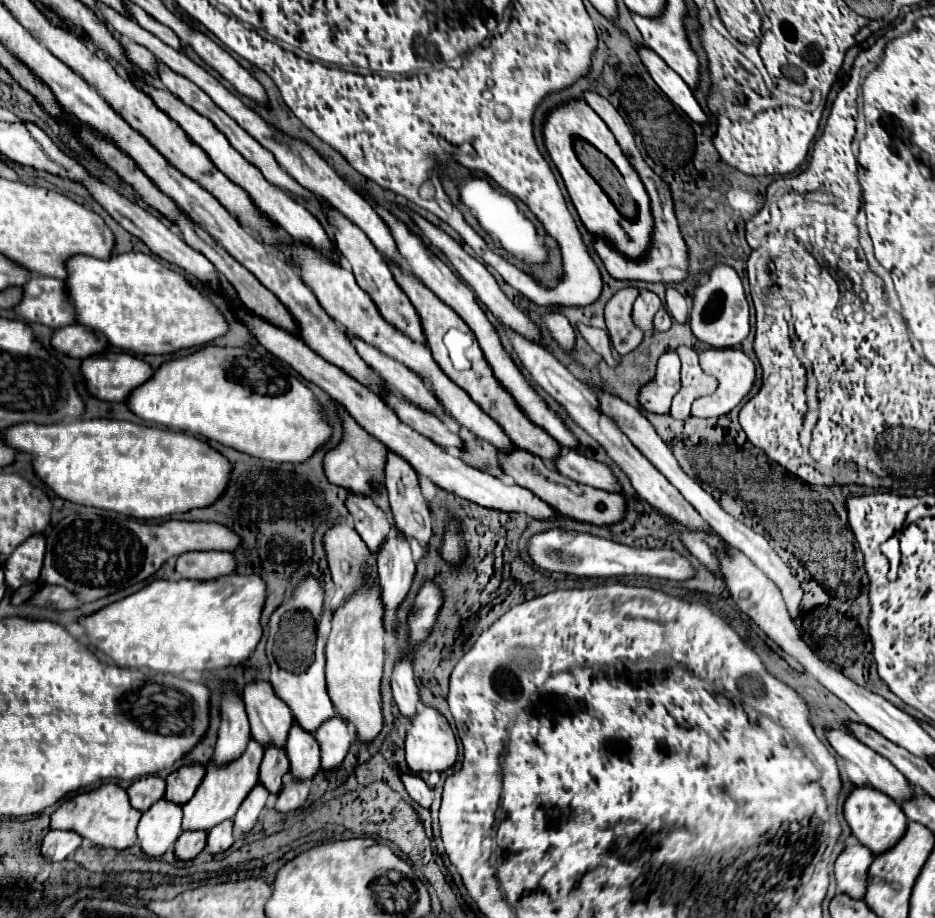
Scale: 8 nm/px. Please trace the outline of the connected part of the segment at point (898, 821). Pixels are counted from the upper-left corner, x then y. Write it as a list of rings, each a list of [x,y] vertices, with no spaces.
[[[853,786],[853,790],[849,792],[849,796],[845,798],[845,820],[853,832],[853,836],[857,840],[861,840],[861,844],[865,844],[873,854],[877,852],[885,852],[889,850],[889,846],[893,846],[905,832],[907,828],[907,816],[903,814],[901,806],[887,796],[885,792],[867,786]]]

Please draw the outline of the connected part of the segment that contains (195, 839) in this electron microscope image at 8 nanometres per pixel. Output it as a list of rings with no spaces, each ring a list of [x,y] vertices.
[[[185,830],[175,842],[175,854],[179,860],[193,860],[207,842],[205,830]]]

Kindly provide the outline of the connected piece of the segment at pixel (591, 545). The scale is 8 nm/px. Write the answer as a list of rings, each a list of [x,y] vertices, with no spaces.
[[[549,528],[529,538],[527,556],[535,568],[561,572],[579,578],[619,578],[619,576],[655,576],[667,580],[685,580],[695,574],[689,562],[675,550],[643,550],[613,540],[605,540],[587,532]]]

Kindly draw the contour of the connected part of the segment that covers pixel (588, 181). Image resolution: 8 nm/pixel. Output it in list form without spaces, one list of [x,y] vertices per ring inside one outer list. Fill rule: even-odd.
[[[575,98],[575,100],[569,100],[557,108],[551,108],[543,120],[543,142],[545,142],[545,148],[547,148],[547,154],[551,158],[551,162],[555,164],[557,172],[561,174],[563,182],[565,182],[565,188],[569,192],[569,198],[583,222],[583,226],[593,232],[595,236],[603,236],[605,240],[609,240],[619,252],[623,252],[627,258],[639,258],[647,246],[649,246],[649,240],[651,240],[651,212],[649,212],[649,196],[637,176],[637,172],[633,170],[633,166],[627,162],[625,154],[621,152],[621,148],[617,146],[611,130],[607,128],[607,124],[595,114],[595,110]],[[573,136],[579,136],[583,140],[587,140],[589,144],[593,144],[599,152],[603,152],[615,166],[617,170],[621,172],[623,180],[625,180],[625,188],[627,192],[633,196],[635,200],[635,206],[637,206],[637,216],[633,220],[621,216],[621,212],[615,208],[615,204],[609,200],[609,196],[601,190],[601,186],[587,174],[587,170],[581,166],[581,162],[577,160],[575,152],[573,152],[573,146],[571,146],[571,140]]]

